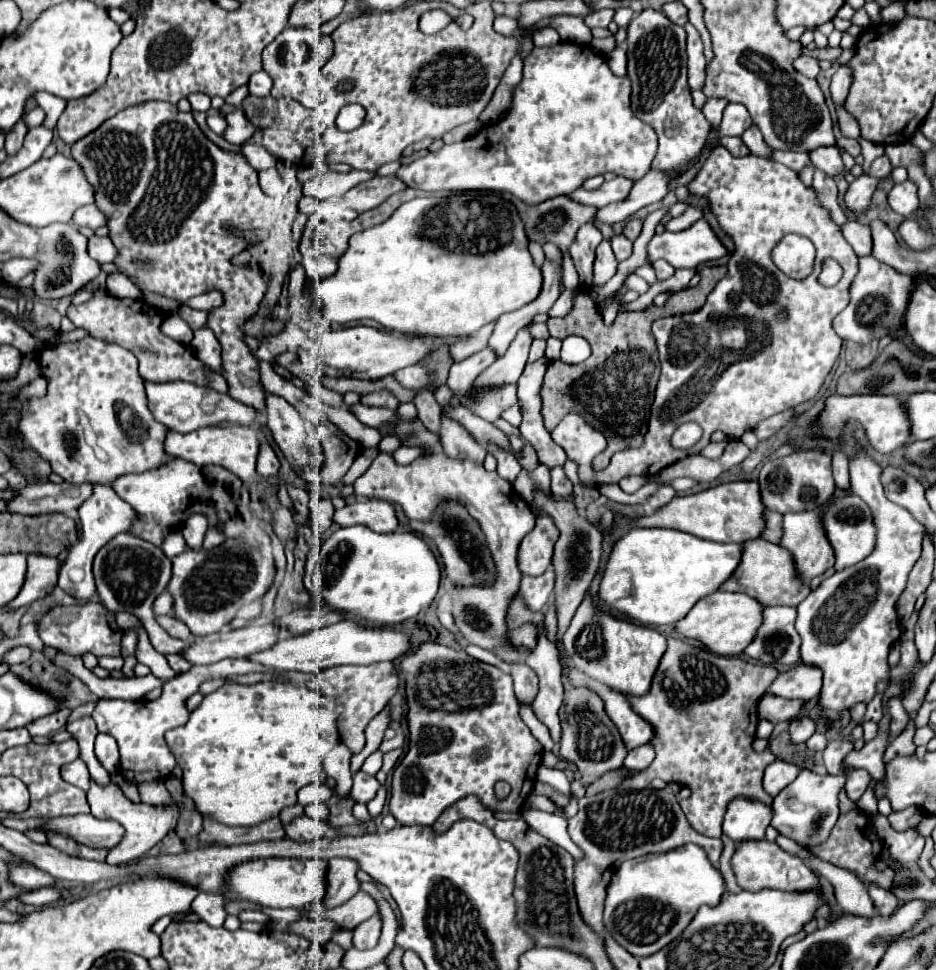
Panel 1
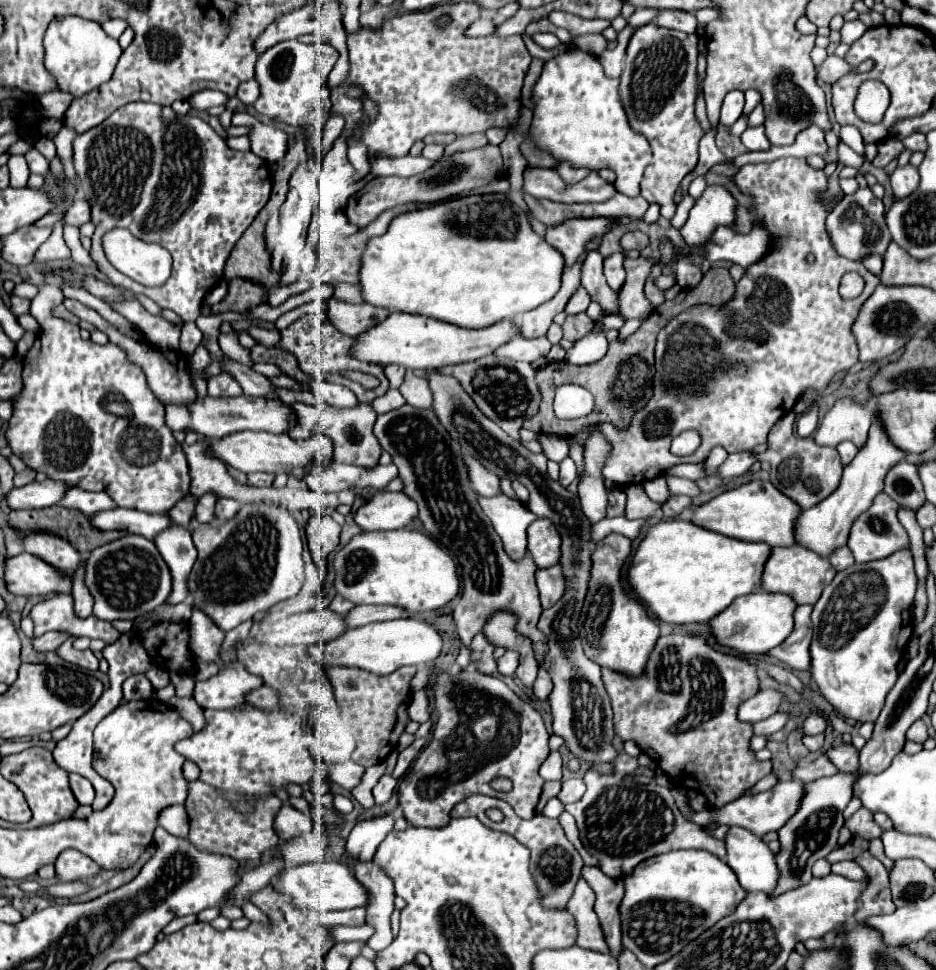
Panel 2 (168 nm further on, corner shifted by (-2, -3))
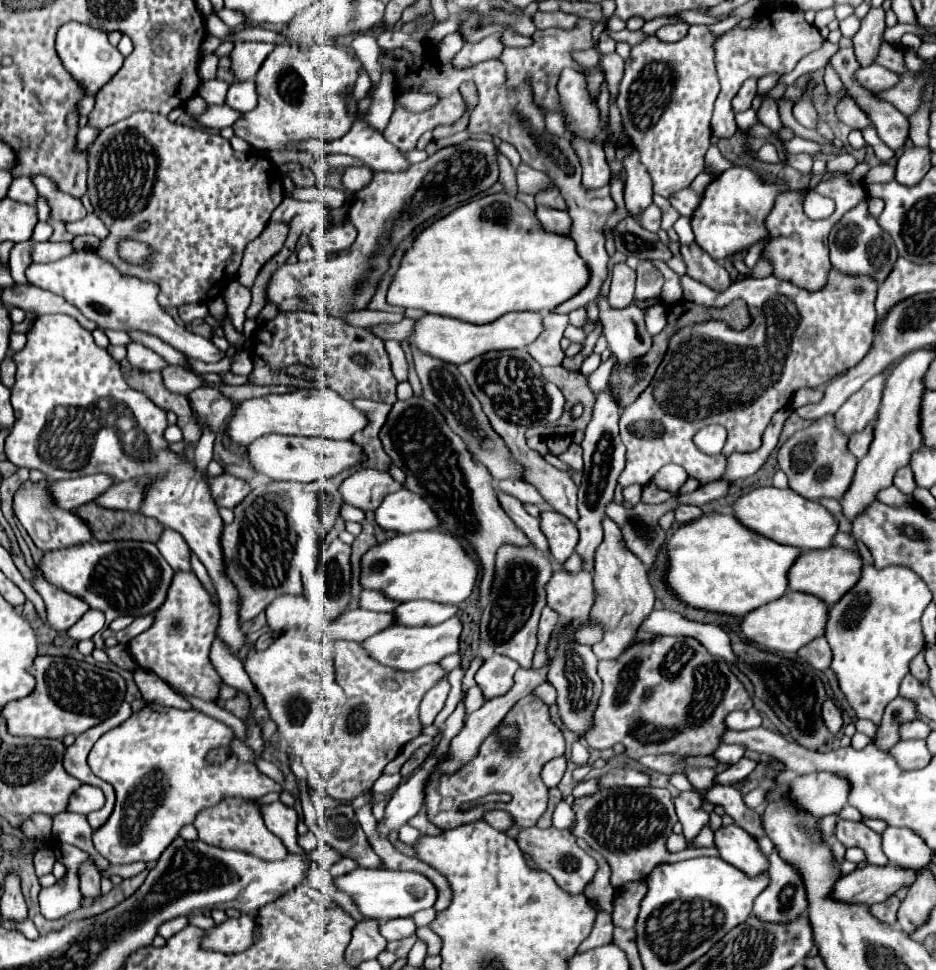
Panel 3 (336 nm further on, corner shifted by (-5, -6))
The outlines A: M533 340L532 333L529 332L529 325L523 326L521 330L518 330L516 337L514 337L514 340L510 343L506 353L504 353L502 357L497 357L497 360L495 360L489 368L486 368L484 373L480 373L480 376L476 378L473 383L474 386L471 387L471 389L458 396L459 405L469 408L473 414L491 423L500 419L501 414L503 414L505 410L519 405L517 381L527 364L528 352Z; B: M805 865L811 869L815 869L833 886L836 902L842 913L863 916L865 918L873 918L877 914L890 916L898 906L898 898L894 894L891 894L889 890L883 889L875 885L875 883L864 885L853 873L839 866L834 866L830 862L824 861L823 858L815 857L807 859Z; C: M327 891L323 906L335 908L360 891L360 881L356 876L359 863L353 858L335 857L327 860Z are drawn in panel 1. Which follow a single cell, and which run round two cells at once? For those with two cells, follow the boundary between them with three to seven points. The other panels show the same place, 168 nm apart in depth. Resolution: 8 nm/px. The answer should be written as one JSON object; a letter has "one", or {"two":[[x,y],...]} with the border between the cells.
{"A":{"two":[[516,383],[511,382],[496,386],[474,386]]},"B":{"two":[[867,885],[869,897],[877,913]]},"C":"one"}

